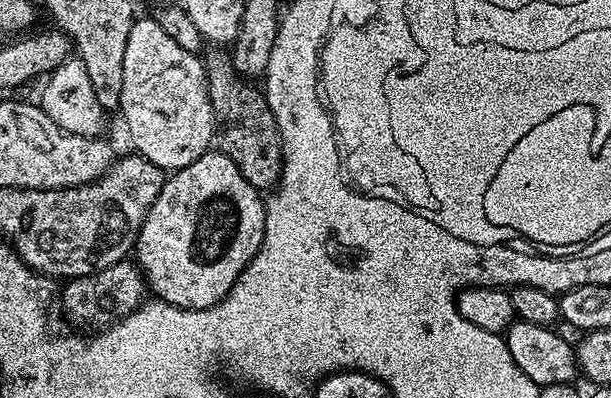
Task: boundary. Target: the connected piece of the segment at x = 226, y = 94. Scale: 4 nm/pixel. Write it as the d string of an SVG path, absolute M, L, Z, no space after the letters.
M214 49L210 56L205 56L206 84L210 100L214 106L214 121L216 124L216 139L220 144L222 154L234 162L236 169L244 173L244 181L248 181L259 192L266 193L278 186L278 179L282 176L282 138L276 125L276 117L272 117L272 109L268 105L265 94L258 91L253 82L237 75L230 60L229 54L222 49Z

